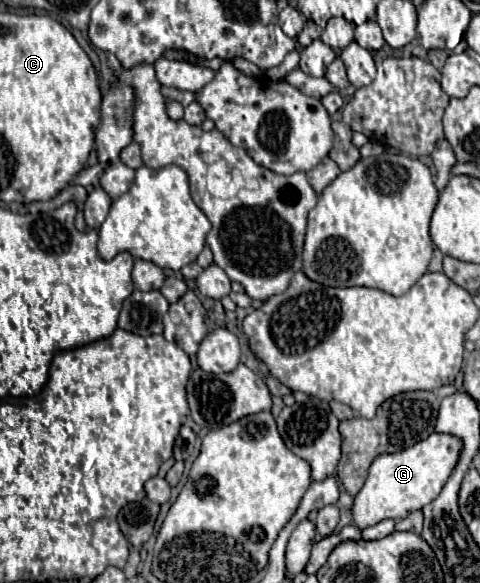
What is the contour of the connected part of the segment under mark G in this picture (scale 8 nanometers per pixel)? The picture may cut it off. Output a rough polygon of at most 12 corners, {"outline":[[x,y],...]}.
{"outline":[[430,434],[378,456],[354,496],[354,526],[430,504],[458,462],[456,436]]}

